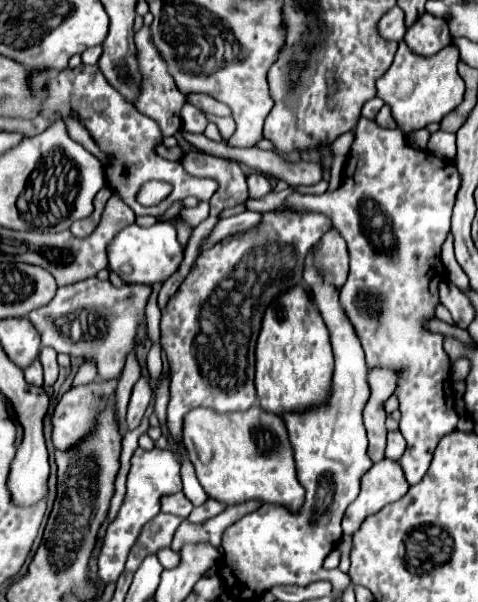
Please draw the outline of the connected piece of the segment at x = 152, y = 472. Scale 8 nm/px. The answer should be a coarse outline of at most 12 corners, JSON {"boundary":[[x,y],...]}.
{"boundary":[[137,448],[125,500],[97,558],[97,584],[117,582],[161,496],[183,490],[169,448]]}

